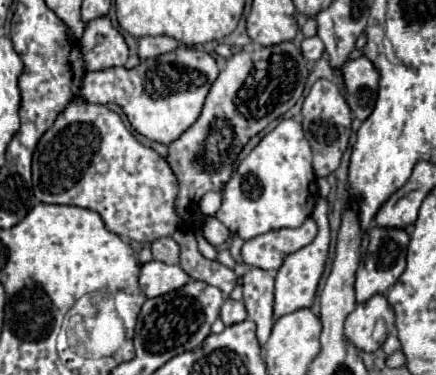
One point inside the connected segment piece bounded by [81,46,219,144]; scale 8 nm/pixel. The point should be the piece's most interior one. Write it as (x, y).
(162, 97)

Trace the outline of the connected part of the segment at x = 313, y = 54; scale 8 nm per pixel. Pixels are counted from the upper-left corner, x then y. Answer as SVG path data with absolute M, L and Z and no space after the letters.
M317 36L305 38L305 40L301 42L301 54L303 54L305 60L313 60L313 62L319 60L321 54L323 54L323 50L325 50L325 46L323 46L323 42L321 42Z

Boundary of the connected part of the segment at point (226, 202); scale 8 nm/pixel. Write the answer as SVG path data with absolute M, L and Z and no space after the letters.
M281 120L261 138L225 184L223 204L215 216L229 232L249 240L271 230L301 226L311 216L317 198L319 190L311 166L311 148L303 128L295 120Z

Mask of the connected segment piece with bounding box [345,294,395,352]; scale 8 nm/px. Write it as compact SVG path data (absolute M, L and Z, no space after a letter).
M375 294L363 304L357 304L357 308L349 314L345 320L345 338L355 344L355 348L373 352L381 344L373 340L373 328L377 320L385 320L387 326L393 326L395 322L395 312L389 306L385 294Z

